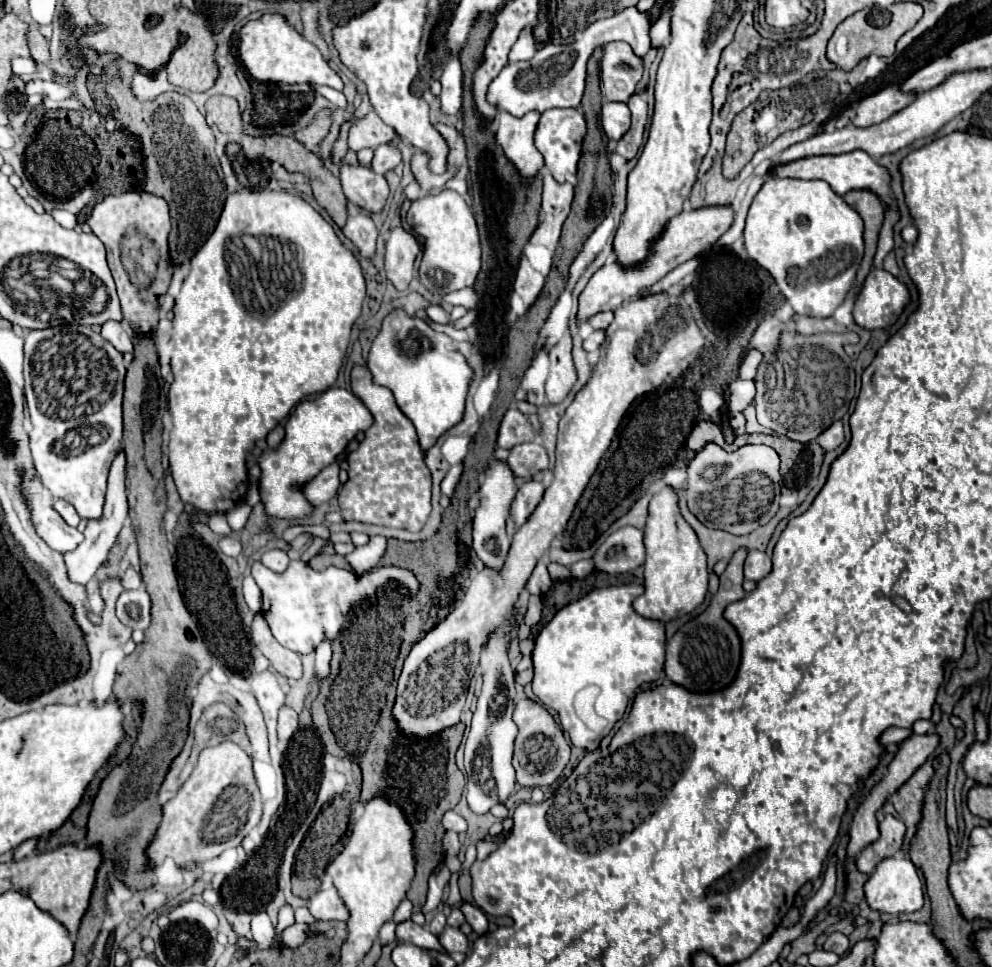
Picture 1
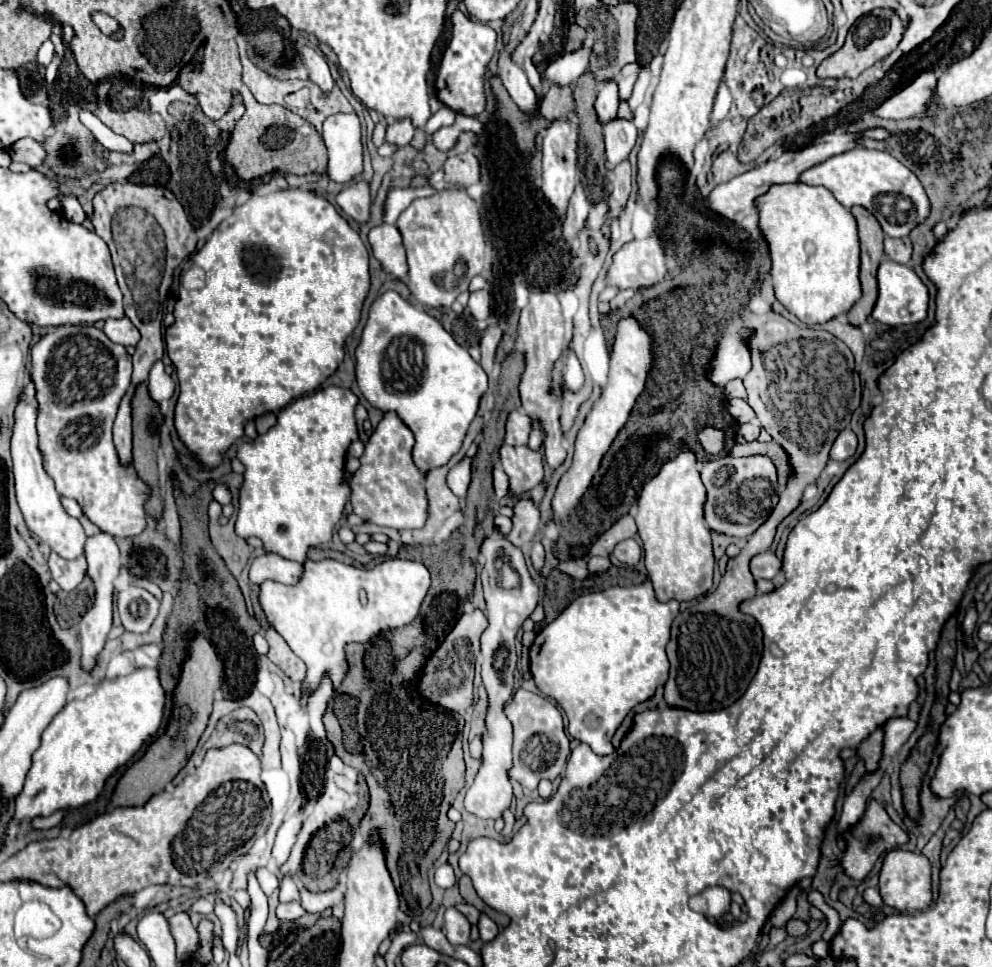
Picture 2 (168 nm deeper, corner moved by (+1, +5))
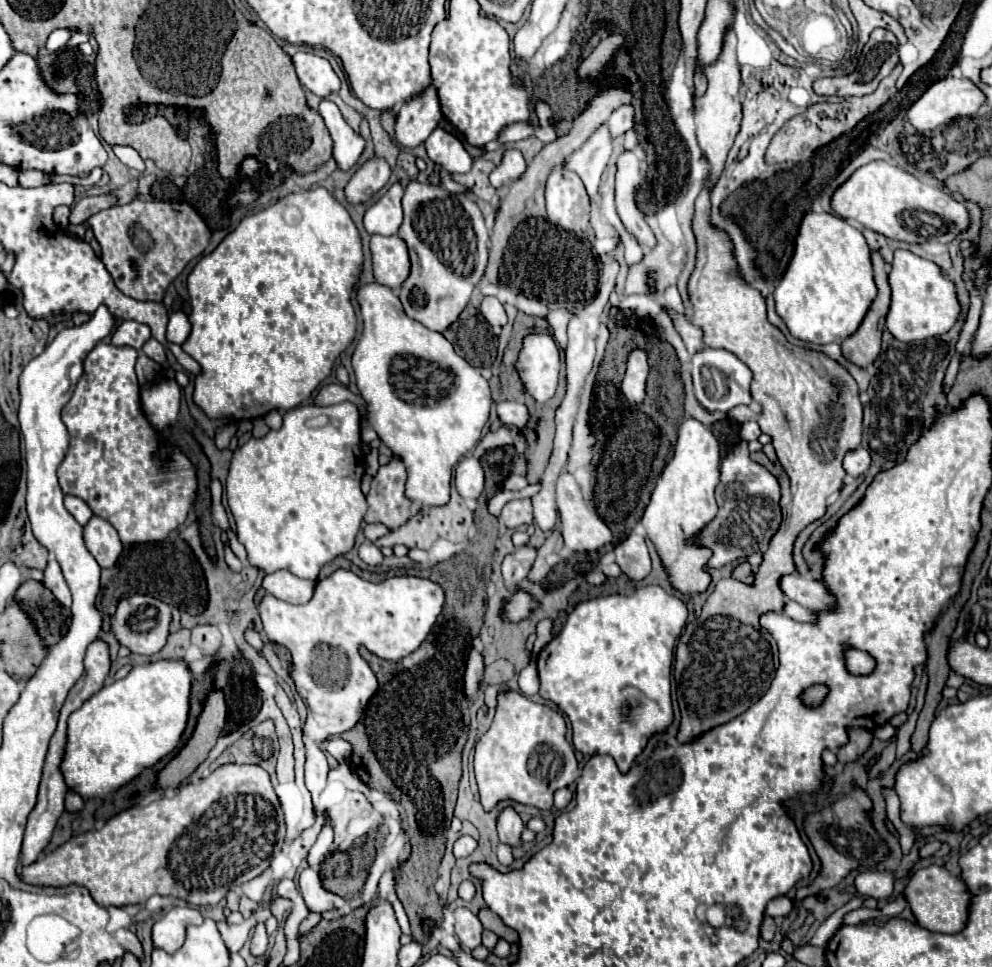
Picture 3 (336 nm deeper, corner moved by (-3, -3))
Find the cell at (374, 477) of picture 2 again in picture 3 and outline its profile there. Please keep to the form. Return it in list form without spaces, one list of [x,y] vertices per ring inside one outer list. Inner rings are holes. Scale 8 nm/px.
[[[392,455],[386,465],[378,469],[368,493],[366,523],[382,523],[388,529],[398,529],[412,517],[412,501],[404,495],[408,471],[400,455]]]

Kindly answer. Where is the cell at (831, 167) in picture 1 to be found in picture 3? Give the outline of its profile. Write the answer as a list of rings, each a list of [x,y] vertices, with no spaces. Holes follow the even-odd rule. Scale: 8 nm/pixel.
[[[872,161],[868,165],[858,167],[842,185],[838,185],[830,197],[830,205],[832,209],[850,221],[858,221],[862,223],[866,229],[872,229],[876,233],[882,233],[890,239],[898,239],[898,241],[908,241],[908,243],[922,243],[924,239],[908,229],[904,229],[904,211],[928,211],[938,215],[944,225],[946,225],[946,233],[940,229],[940,233],[936,235],[936,239],[940,243],[948,243],[950,239],[954,239],[960,231],[964,231],[970,221],[968,221],[968,211],[962,203],[956,203],[950,195],[946,195],[942,189],[922,183],[918,181],[914,175],[910,175],[908,171],[890,165],[888,161]]]

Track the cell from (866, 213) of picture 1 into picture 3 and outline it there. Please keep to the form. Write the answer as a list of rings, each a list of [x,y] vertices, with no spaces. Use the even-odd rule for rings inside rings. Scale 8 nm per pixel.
[[[872,251],[872,267],[874,267],[874,281],[878,287],[878,295],[872,301],[872,307],[868,309],[856,335],[850,335],[848,339],[842,341],[844,355],[860,367],[866,367],[878,357],[882,327],[890,307],[890,285],[886,277],[886,263],[884,259],[880,259],[880,255],[876,255],[876,251]]]

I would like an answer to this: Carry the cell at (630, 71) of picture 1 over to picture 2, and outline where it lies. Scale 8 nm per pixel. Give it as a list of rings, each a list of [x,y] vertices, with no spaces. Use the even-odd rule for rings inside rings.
[[[616,81],[600,83],[598,85],[598,97],[596,97],[596,115],[598,115],[598,121],[602,125],[606,125],[608,121],[616,119],[618,105],[620,105],[620,101],[618,101]]]

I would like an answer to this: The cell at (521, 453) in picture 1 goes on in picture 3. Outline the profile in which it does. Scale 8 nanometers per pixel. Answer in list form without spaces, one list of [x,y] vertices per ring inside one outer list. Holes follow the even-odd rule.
[[[512,499],[512,501],[508,501],[502,509],[502,513],[498,515],[498,521],[504,527],[510,527],[510,529],[530,525],[534,521],[530,499]]]

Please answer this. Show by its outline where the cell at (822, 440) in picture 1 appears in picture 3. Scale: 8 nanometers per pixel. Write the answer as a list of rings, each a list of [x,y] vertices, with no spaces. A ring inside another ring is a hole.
[[[858,447],[856,451],[848,451],[844,457],[844,469],[848,475],[858,477],[870,467],[870,453],[864,447]]]

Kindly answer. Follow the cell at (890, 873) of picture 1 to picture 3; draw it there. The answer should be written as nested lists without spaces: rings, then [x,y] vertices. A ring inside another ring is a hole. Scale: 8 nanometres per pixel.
[[[930,865],[918,869],[906,883],[902,895],[906,897],[916,921],[928,929],[928,931],[938,931],[938,933],[958,933],[968,915],[968,905],[970,905],[970,895],[964,889],[964,883],[960,877],[950,875],[944,867]]]

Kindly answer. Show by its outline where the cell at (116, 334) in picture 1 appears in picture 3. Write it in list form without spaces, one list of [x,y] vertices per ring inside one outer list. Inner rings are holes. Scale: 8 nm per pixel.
[[[122,321],[112,333],[112,345],[116,347],[128,345],[134,347],[136,351],[140,351],[148,339],[150,339],[150,327],[136,321]]]

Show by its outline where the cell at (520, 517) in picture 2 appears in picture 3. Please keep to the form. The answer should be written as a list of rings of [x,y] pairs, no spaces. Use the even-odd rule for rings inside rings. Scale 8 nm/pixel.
[[[522,545],[514,553],[506,555],[502,561],[502,577],[506,587],[516,587],[528,575],[534,559],[536,559],[536,547],[532,545]]]

